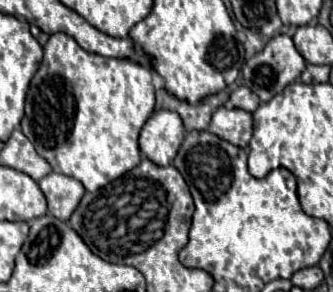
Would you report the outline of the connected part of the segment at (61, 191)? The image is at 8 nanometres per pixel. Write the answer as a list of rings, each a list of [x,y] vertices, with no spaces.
[[[53,171],[39,181],[39,187],[47,197],[49,213],[53,213],[53,217],[61,217],[61,221],[71,217],[73,209],[85,195],[85,187],[77,179]]]

